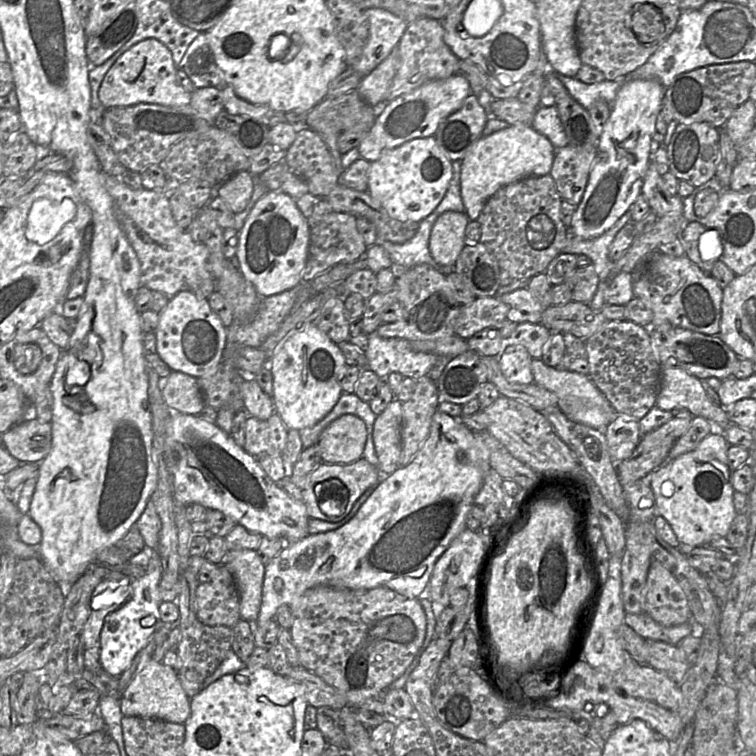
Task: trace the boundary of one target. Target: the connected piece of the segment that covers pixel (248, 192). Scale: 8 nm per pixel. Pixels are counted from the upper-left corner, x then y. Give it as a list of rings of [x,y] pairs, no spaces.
[[[248,170],[240,171],[221,183],[214,196],[221,197],[235,213],[242,212],[248,205],[254,188],[254,177]]]

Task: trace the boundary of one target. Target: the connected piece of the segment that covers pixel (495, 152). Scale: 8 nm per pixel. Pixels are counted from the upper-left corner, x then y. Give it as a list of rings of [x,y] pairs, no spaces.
[[[509,125],[488,136],[481,136],[461,160],[461,197],[470,220],[476,220],[486,201],[502,186],[528,178],[549,174],[555,147],[532,125]]]

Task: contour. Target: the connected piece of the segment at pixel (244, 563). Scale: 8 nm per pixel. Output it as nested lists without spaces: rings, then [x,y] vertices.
[[[240,549],[229,551],[223,565],[236,582],[241,618],[253,624],[261,606],[265,564],[255,550]]]

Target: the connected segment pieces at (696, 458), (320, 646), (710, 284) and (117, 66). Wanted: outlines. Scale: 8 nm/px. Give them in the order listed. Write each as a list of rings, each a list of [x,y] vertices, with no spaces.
[[[709,433],[699,446],[651,473],[655,496],[655,517],[663,517],[673,529],[680,549],[707,545],[726,537],[737,513],[733,496],[732,470],[727,456],[730,444],[724,435]]]
[[[330,586],[307,590],[290,606],[292,641],[301,665],[341,692],[348,706],[356,708],[390,686],[411,665],[426,635],[426,615],[419,599],[408,599],[387,588],[351,591]]]
[[[656,250],[632,274],[634,298],[643,301],[654,315],[650,329],[669,330],[675,327],[708,336],[719,335],[723,289],[686,255],[673,257]]]
[[[144,39],[124,52],[105,74],[98,91],[104,108],[127,107],[139,103],[163,106],[185,106],[191,93],[185,91],[176,80],[178,67],[170,50],[159,40]]]

